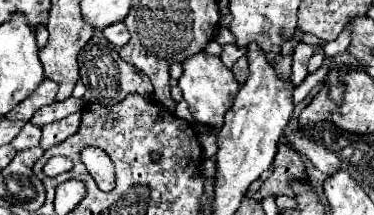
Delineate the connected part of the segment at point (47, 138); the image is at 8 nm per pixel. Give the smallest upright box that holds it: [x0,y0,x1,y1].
[42,113,82,149]

